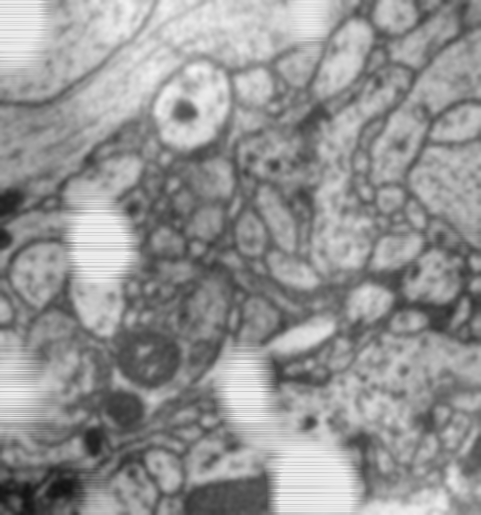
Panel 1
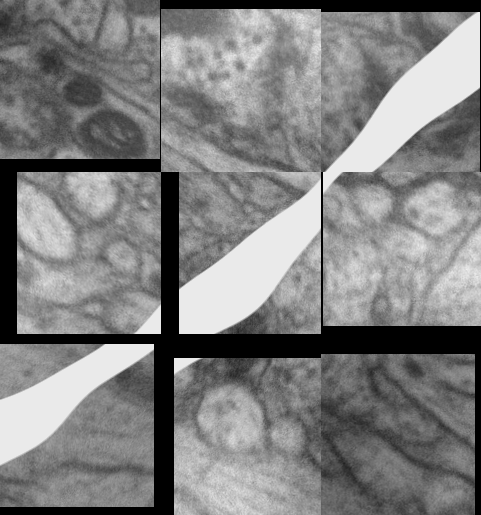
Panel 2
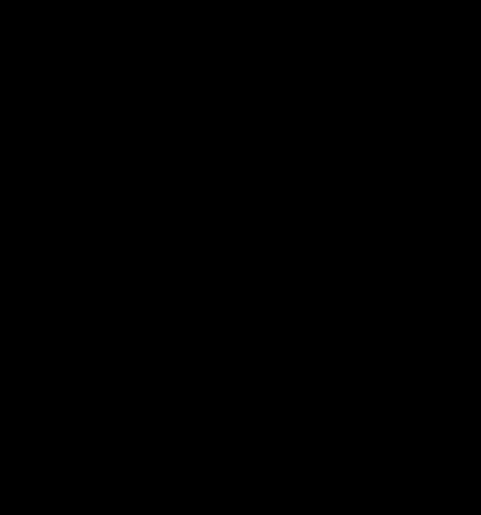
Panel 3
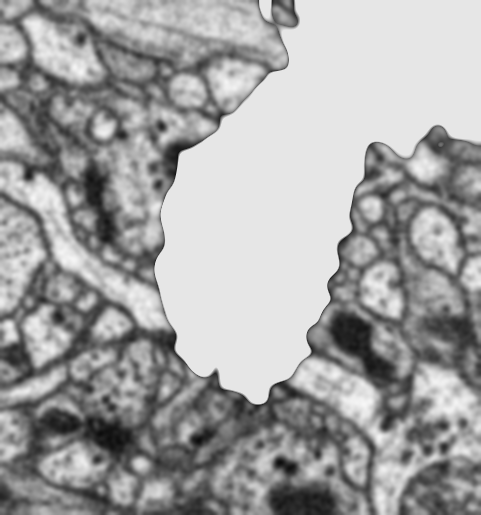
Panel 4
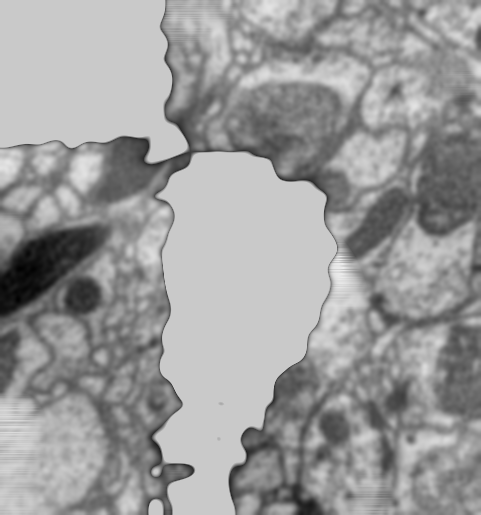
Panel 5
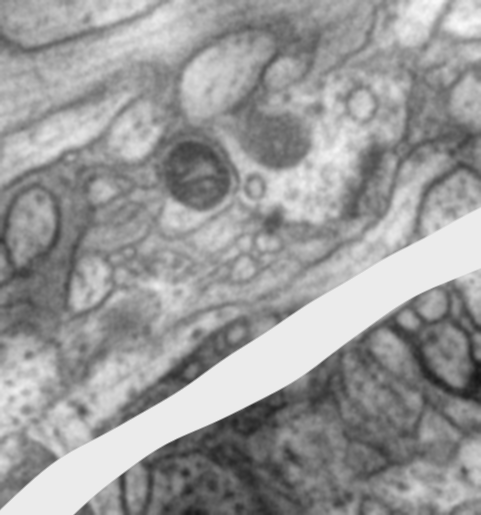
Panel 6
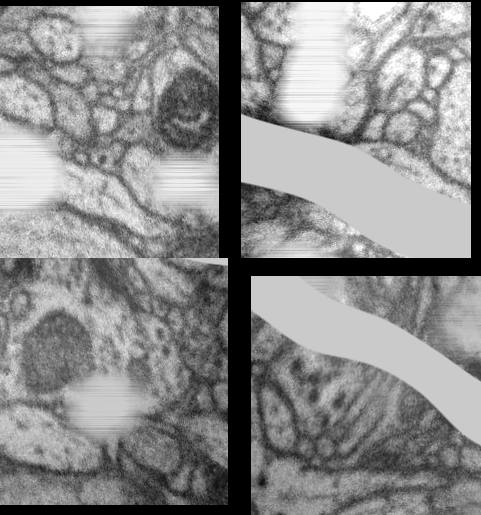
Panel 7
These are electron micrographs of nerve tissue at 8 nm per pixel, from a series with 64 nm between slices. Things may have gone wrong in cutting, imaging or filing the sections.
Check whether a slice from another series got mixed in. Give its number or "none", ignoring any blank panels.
5

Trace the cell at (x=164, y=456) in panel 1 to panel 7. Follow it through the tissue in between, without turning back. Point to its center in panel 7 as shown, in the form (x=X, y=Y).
(x=277, y=418)

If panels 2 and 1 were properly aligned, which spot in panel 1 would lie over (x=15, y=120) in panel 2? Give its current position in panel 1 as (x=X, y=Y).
(x=54, y=374)

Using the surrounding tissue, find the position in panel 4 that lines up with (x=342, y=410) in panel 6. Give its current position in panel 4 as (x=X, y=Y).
(x=154, y=388)

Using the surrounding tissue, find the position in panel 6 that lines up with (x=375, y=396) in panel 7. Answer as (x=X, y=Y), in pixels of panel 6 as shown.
(x=211, y=456)

